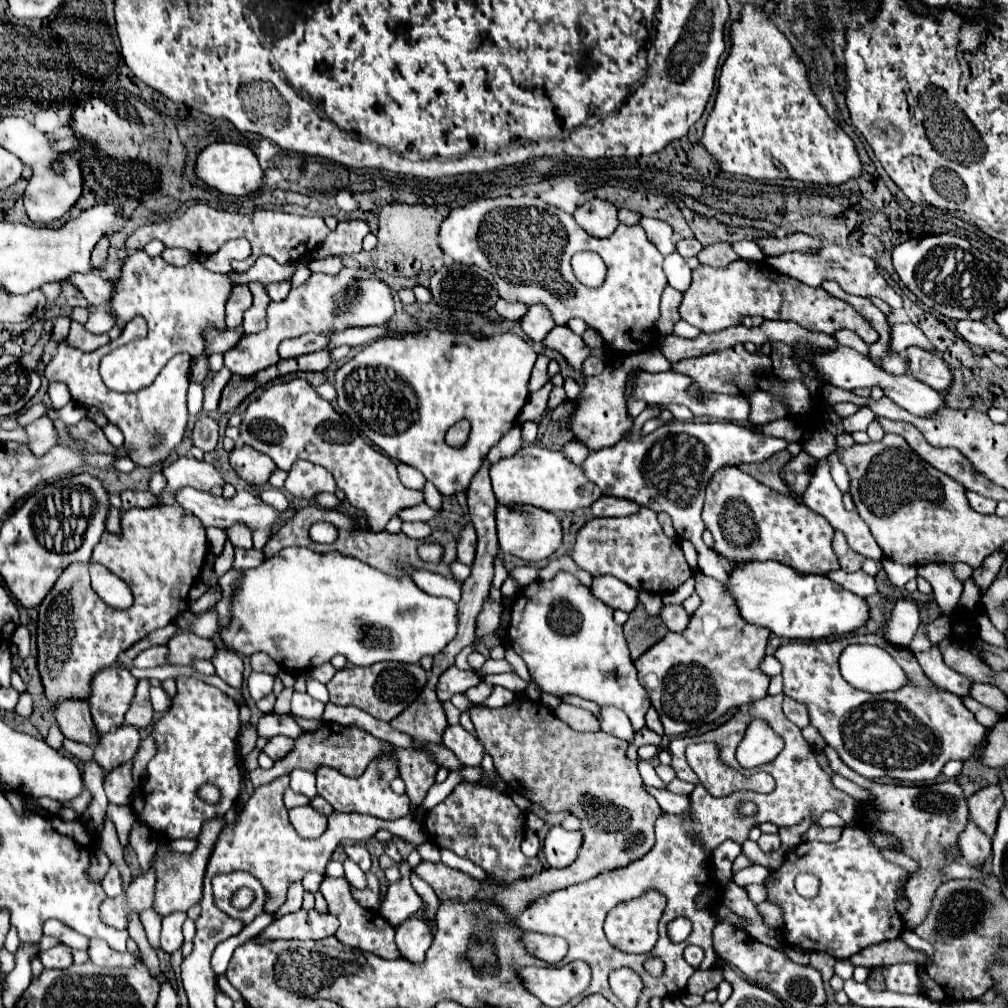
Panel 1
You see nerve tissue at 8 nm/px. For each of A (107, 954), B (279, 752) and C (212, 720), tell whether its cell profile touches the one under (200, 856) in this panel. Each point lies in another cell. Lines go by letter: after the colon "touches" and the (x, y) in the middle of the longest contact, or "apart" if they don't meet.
A: apart
B: apart
C: touches (205, 822)

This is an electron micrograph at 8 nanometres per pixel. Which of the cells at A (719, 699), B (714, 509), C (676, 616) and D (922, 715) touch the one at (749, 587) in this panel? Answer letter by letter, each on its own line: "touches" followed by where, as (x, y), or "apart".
A: touches (741, 614)
B: touches (779, 563)
C: apart
D: touches (835, 636)

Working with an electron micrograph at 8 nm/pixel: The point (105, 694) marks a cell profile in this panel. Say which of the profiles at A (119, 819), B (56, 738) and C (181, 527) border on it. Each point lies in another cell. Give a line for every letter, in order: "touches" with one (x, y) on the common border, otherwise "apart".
A: apart
B: apart
C: touches (92, 677)

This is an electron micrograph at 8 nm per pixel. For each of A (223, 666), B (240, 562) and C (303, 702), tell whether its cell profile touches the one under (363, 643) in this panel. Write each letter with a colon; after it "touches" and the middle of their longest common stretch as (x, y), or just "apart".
A: touches (231, 649)
B: touches (254, 567)
C: apart

